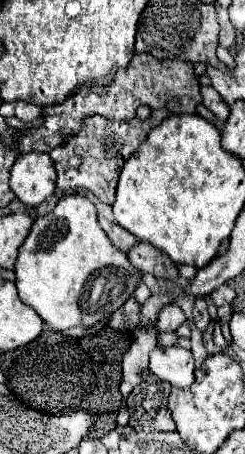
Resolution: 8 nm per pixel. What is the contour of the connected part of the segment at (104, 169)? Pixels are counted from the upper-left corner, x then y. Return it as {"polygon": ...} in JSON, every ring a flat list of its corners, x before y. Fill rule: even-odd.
{"polygon":[[93,116,87,118,81,134,67,138,67,142,51,152,51,158,55,162,57,170,57,186,63,192,73,192,73,190,89,190,93,192,101,202,113,204,115,202,115,190,117,190,117,180,119,172,125,164,125,160,139,148,141,142,145,142,149,130,153,128,153,116,145,122,139,118,133,118,131,122,109,122,107,118]]}

